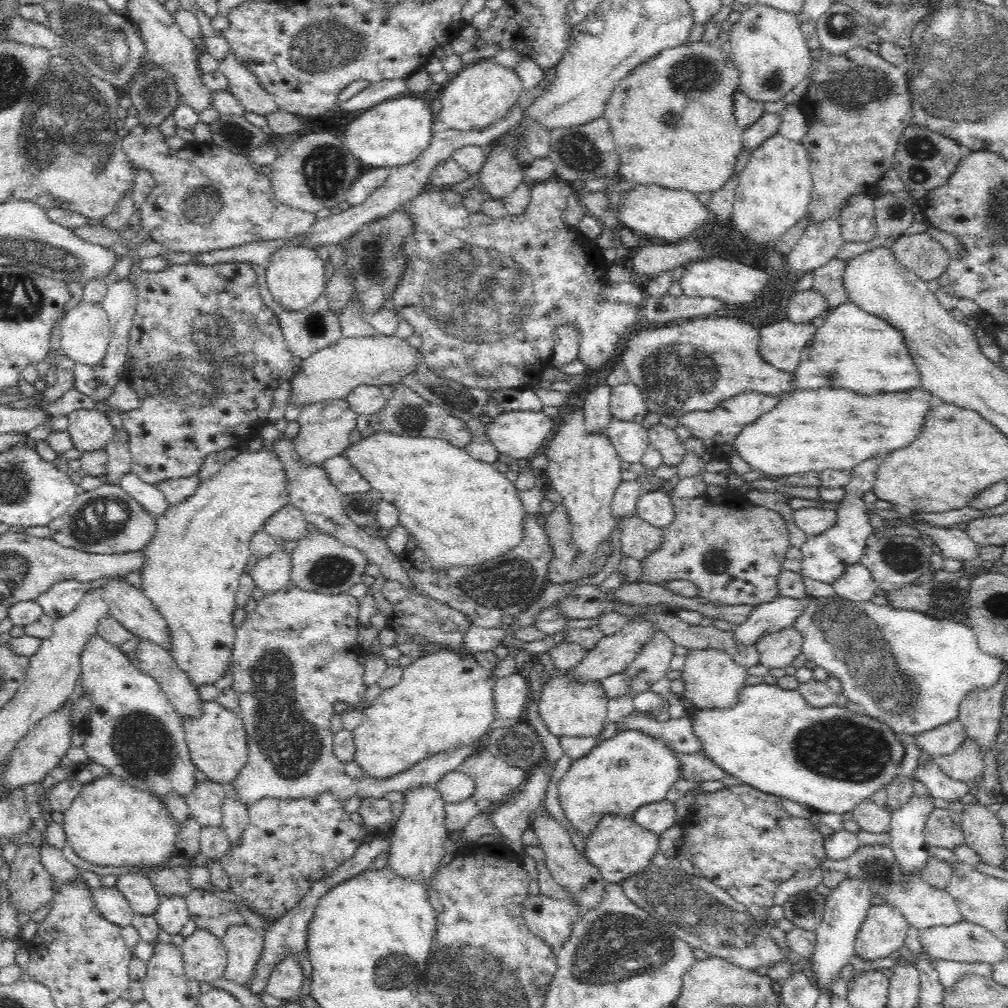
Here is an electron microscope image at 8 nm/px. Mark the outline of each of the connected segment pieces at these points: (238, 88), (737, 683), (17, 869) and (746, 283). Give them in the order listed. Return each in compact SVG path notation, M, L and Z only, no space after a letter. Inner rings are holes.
M232 50L219 62L218 69L222 70L228 78L230 83L228 91L240 101L247 112L268 116L278 110L279 106L274 95L262 88L256 75L247 66L237 61Z
M715 648L689 649L682 671L682 679L685 682L683 695L693 704L694 709L734 708L740 690L746 686L746 678L748 678L746 667L737 664L727 652Z
M22 845L11 863L7 889L10 903L20 916L32 916L40 908L53 904L58 884L44 869L40 856L41 845Z
M707 257L690 262L679 280L683 294L688 297L712 296L724 303L738 306L752 304L758 298L762 298L768 290L768 282L770 282L770 276L766 270L720 257Z

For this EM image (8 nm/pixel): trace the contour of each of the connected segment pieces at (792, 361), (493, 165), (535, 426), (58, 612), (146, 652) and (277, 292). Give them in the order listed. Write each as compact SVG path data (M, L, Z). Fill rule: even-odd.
M786 319L760 328L762 358L773 367L794 373L800 364L804 348L819 328L813 323L794 324Z
M500 148L488 153L478 174L484 192L488 192L494 200L501 200L521 186L525 169L509 148Z
M504 412L493 418L494 422L489 424L484 431L492 445L500 454L510 455L512 460L532 460L538 456L538 450L542 449L544 440L551 434L554 419L546 416L544 412Z
M60 580L43 592L35 601L50 618L61 619L76 610L87 593L87 583L79 580Z
M140 640L139 646L131 656L141 672L158 681L166 698L182 718L197 718L202 712L202 700L198 687L190 681L188 673L183 672L173 660L169 650Z
M304 246L278 248L266 269L266 283L273 300L279 302L284 310L292 312L304 310L314 304L327 287L326 278L324 278L324 264L325 262L316 255L315 248Z

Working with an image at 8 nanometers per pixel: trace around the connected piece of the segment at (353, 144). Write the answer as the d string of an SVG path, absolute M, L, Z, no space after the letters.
M411 95L386 100L362 111L346 127L343 140L361 164L368 164L373 168L406 166L430 146L435 128L430 107Z

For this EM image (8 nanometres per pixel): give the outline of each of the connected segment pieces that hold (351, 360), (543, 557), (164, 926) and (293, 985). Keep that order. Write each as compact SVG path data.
M397 334L392 336L378 335L356 337L342 337L333 345L317 350L312 356L302 359L301 368L290 379L291 391L288 403L298 404L298 407L304 409L309 404L320 403L323 401L342 401L346 400L348 394L353 392L357 386L371 385L380 388L389 385L402 385L401 381L404 376L412 374L418 364L418 349L412 347L406 339L398 337Z
M527 513L522 542L506 554L476 566L452 566L433 570L428 557L416 545L411 555L401 555L402 567L414 581L416 593L424 594L463 612L472 625L500 627L503 624L502 616L515 616L528 610L540 598L544 585L549 583L547 574L552 560L552 547L543 528L539 514Z
M184 897L163 898L157 912L153 915L159 928L169 935L180 935L180 931L186 926L188 919L192 918Z
M296 954L286 956L276 963L276 968L269 976L266 993L282 1001L294 1001L300 994L304 974L300 963L294 959Z

